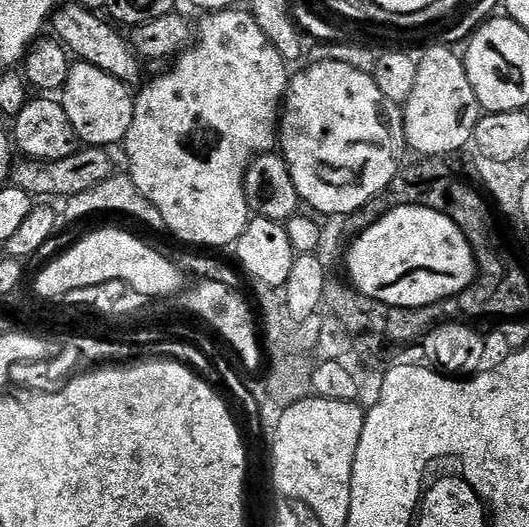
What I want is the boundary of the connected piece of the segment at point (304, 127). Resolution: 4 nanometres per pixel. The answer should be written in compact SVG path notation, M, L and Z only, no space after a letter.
M323 59L318 61L312 67L307 67L304 71L299 71L290 76L287 85L287 94L285 102L281 108L281 122L279 124L279 134L277 136L278 146L281 148L283 160L289 165L289 173L293 177L293 185L297 185L297 193L300 200L304 204L307 203L312 207L312 212L323 215L335 215L334 217L342 217L345 215L355 215L368 202L374 200L377 193L381 193L381 189L385 189L385 185L389 185L389 181L393 181L393 177L401 169L399 163L399 150L404 150L405 136L403 134L403 113L398 106L386 99L385 94L381 93L381 89L375 84L374 74L362 71L354 62L342 63L335 59Z

